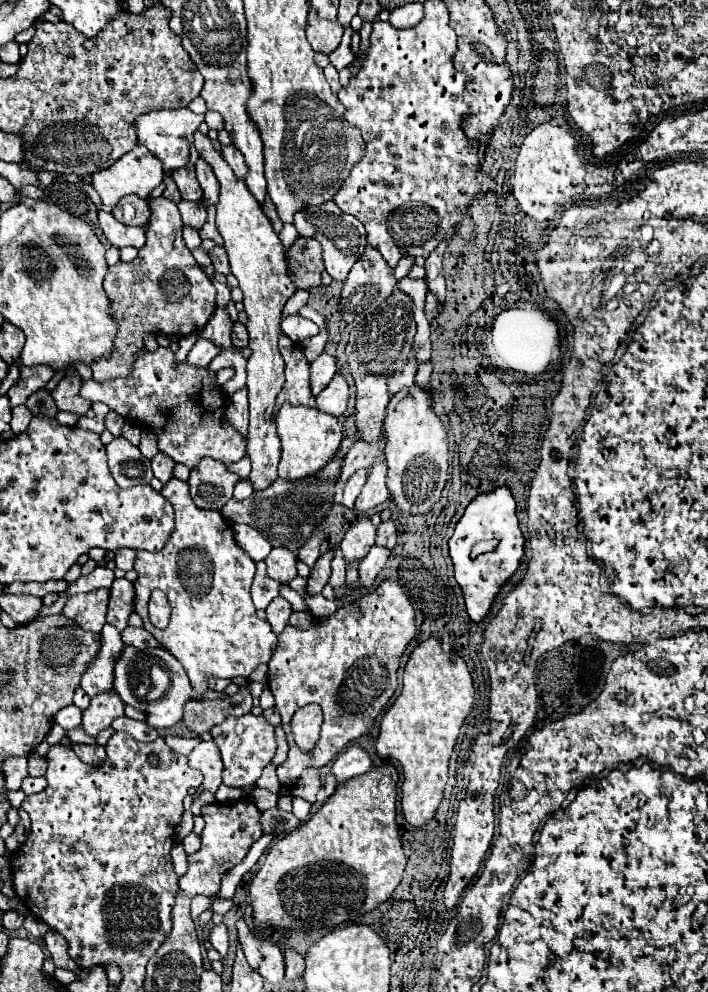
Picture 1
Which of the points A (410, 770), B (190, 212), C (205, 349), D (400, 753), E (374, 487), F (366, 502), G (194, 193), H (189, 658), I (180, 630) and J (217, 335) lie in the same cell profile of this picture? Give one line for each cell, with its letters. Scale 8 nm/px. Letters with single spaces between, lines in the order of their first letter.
A D
B
C
E F
G
H I
J

